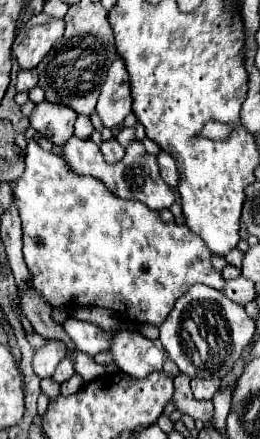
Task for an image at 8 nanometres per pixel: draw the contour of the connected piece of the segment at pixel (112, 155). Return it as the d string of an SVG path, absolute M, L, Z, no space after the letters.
M115 137L103 139L101 151L103 151L103 155L105 155L105 159L107 159L109 163L115 163L115 161L119 161L119 159L125 155L125 149L119 145L119 141L117 141Z

